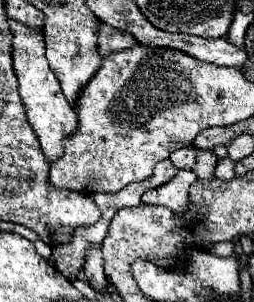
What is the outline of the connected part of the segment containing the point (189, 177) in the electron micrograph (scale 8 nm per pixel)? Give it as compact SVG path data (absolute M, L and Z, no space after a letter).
M180 170L170 182L160 188L146 190L142 194L142 202L150 206L166 206L174 214L184 214L188 208L188 188L196 182L196 174L192 170Z

